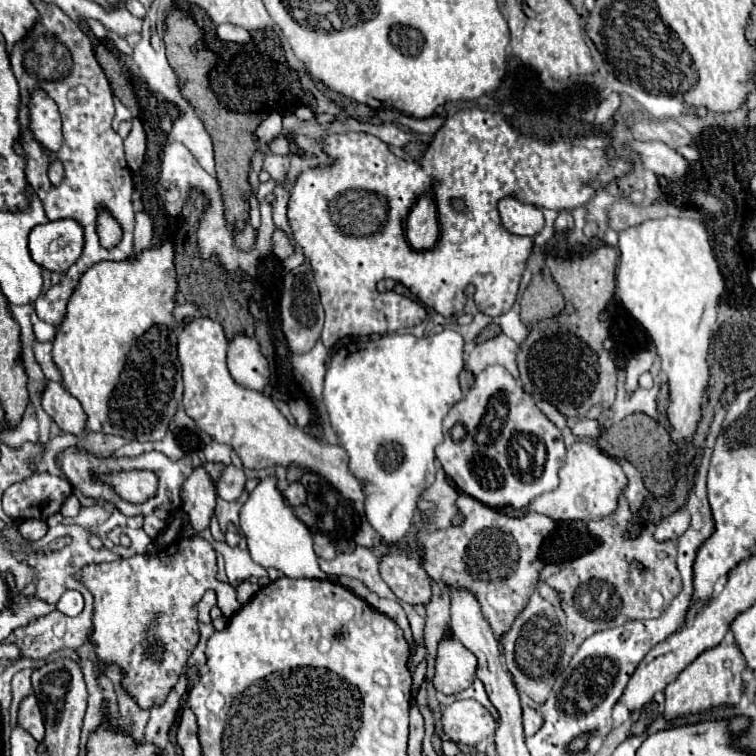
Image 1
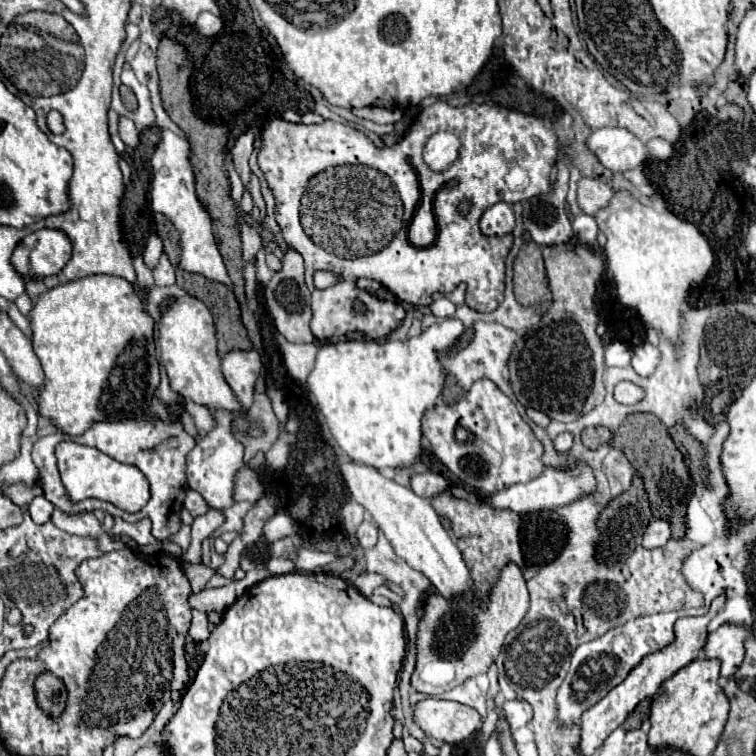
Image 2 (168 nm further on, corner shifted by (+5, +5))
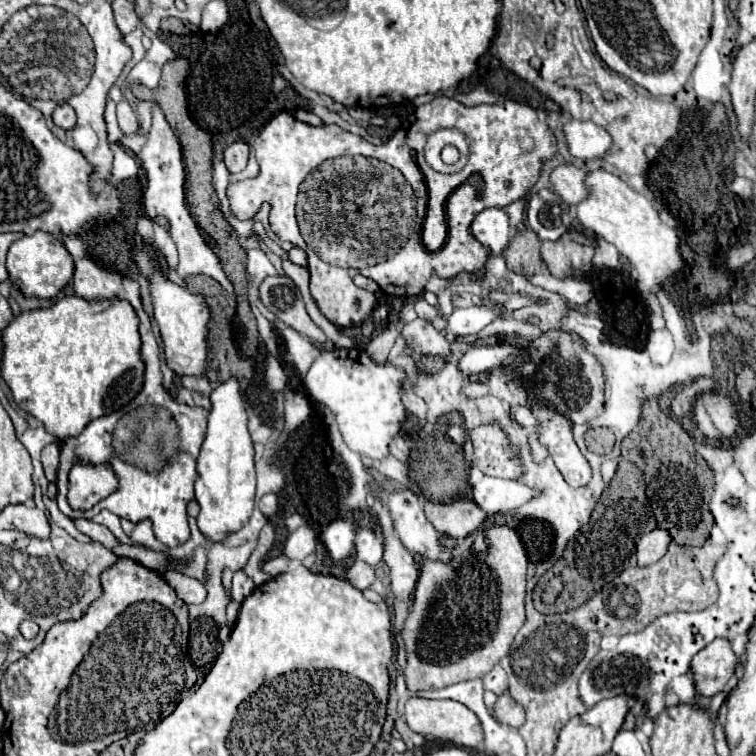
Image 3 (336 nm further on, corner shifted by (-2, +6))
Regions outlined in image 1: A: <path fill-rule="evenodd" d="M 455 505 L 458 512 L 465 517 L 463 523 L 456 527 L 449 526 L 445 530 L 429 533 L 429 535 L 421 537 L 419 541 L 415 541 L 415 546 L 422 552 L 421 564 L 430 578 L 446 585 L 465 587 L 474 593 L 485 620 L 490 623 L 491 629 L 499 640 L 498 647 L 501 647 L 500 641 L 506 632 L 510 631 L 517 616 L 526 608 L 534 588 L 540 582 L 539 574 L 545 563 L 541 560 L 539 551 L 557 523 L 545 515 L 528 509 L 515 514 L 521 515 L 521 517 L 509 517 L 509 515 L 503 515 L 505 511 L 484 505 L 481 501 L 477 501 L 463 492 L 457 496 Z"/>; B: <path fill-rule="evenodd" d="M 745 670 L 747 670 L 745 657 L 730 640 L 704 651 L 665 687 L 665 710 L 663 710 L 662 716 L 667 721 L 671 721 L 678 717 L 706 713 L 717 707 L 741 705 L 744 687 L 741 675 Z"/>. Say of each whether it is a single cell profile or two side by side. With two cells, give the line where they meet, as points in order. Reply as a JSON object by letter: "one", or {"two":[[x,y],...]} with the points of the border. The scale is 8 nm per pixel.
{"A":"one","B":"one"}

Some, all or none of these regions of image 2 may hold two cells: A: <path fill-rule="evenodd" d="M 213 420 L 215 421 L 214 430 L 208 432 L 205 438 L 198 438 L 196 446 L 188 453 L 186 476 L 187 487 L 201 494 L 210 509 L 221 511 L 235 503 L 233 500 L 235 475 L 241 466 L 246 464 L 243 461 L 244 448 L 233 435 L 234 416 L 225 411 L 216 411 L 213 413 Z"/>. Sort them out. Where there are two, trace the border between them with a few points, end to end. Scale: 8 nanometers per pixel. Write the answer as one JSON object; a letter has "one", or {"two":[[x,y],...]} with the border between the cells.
{"A":"one"}

